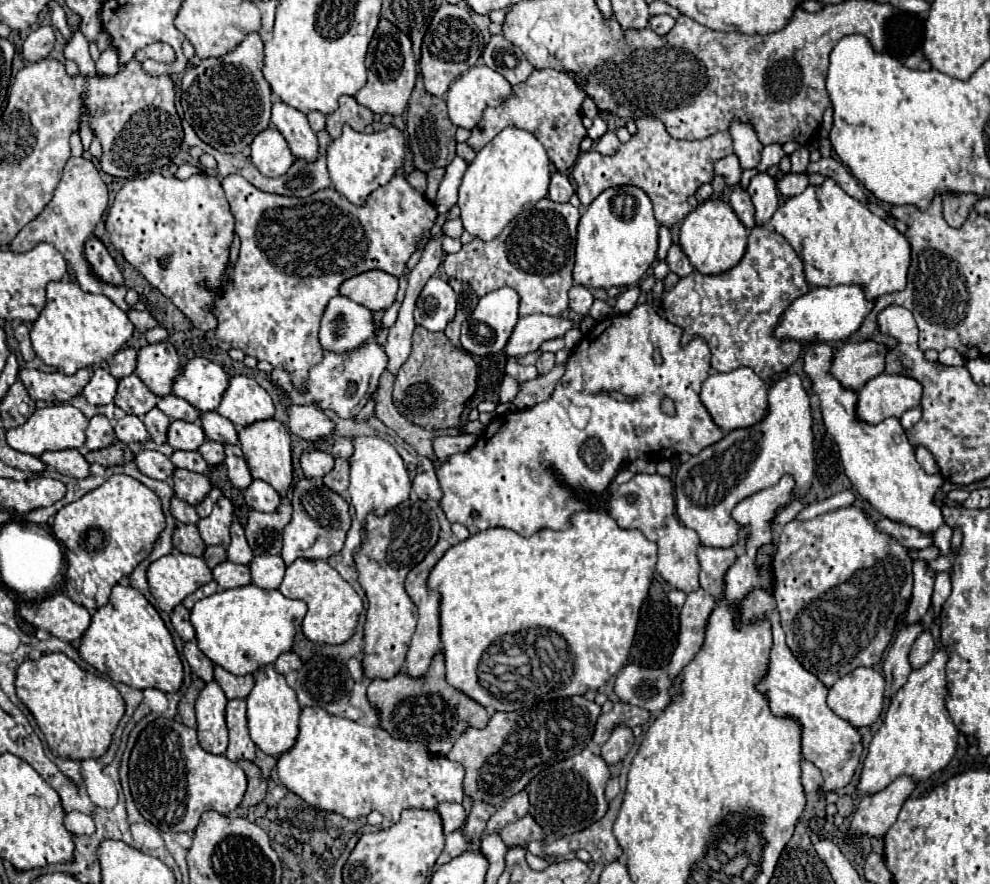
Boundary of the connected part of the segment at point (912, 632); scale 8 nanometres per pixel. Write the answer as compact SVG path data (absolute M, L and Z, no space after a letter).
M911 623L905 625L897 637L895 643L891 645L885 663L883 663L883 673L885 673L885 681L887 681L887 697L895 695L899 687L903 687L907 683L907 677L911 673L911 665L907 661L907 655L911 651L911 645L915 643L915 639L923 633L923 625L921 623Z

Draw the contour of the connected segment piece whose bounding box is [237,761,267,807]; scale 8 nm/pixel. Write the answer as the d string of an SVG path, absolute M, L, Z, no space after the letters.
M239 761L237 765L245 771L247 781L249 781L249 787L247 787L247 793L243 797L241 807L259 805L265 799L265 793L267 793L267 781L265 781L265 777L261 775L259 767L255 763L251 763L251 761Z

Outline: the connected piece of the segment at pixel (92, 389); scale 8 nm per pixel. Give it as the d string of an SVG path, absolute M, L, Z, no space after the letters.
M101 367L93 371L93 377L91 377L89 385L83 391L85 399L91 405L109 405L109 403L113 403L115 393L117 393L115 377L111 377L111 373L107 373Z

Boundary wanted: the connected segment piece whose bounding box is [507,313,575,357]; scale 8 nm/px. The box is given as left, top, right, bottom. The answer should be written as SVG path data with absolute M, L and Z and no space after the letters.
M525 315L515 325L515 331L511 335L511 341L507 343L507 355L519 357L527 355L539 349L543 341L563 337L569 329L573 329L575 323L567 317L559 315Z

